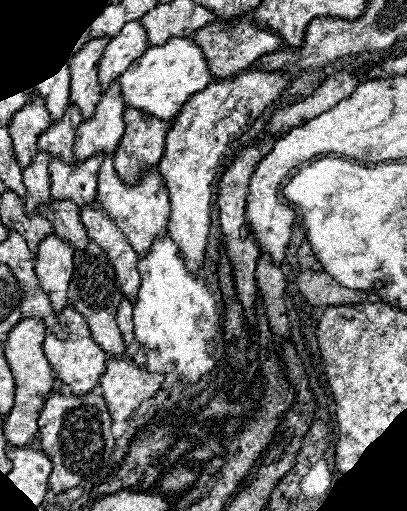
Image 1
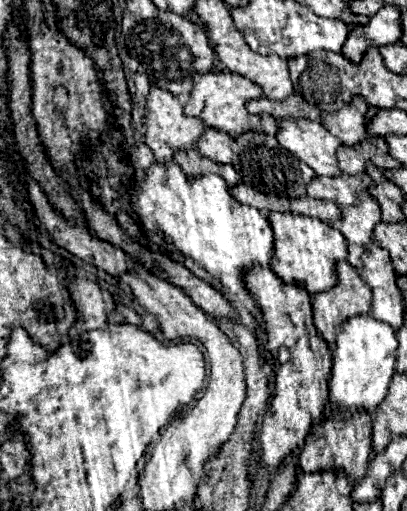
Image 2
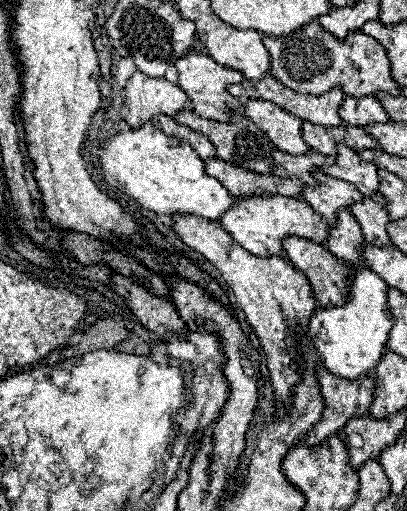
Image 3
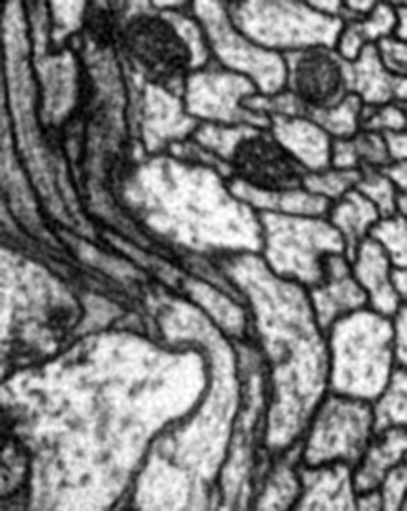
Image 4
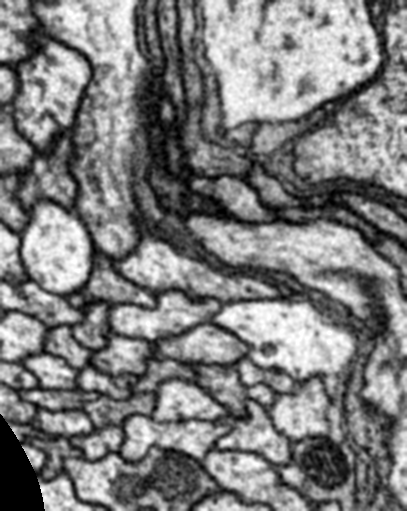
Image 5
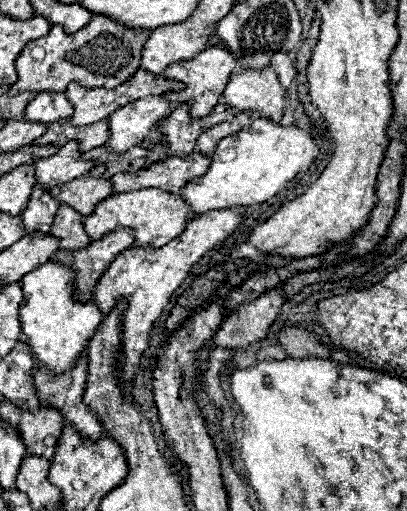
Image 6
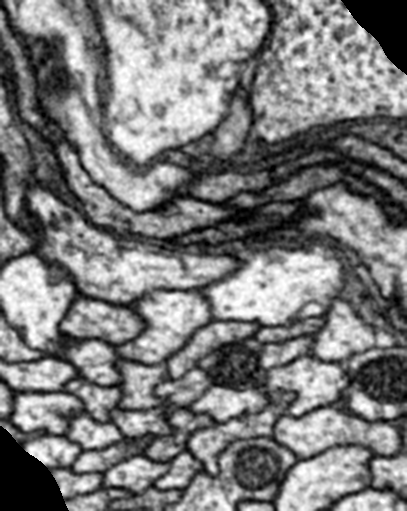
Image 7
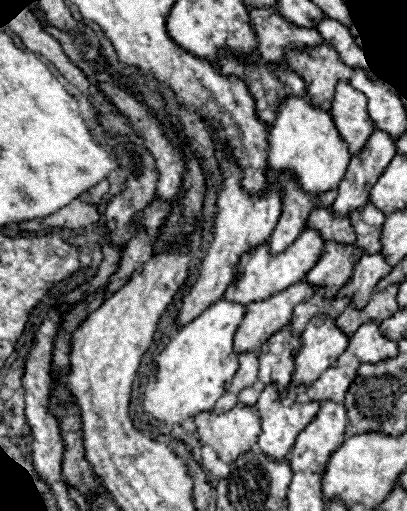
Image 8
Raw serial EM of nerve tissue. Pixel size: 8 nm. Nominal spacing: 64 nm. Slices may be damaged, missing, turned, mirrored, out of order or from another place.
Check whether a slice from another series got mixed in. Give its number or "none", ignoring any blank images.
none

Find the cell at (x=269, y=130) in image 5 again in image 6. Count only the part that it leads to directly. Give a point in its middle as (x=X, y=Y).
(x=299, y=342)

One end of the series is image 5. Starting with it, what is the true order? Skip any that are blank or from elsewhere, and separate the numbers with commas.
5, 8, 6, 3, 7, 1, 4, 2

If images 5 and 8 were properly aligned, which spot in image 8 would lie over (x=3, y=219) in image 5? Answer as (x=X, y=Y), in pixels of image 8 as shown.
(x=331, y=96)

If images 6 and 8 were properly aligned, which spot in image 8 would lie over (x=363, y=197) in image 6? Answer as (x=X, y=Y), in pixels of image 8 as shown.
(x=86, y=380)

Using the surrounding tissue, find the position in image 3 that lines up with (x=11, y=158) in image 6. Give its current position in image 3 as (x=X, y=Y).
(x=395, y=158)

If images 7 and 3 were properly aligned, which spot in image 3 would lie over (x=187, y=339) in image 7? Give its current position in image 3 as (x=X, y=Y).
(x=272, y=205)

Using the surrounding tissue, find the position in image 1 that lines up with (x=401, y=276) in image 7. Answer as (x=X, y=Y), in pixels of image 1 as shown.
(x=184, y=453)

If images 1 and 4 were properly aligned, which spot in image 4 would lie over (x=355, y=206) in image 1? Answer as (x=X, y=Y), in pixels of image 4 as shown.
(x=137, y=400)

